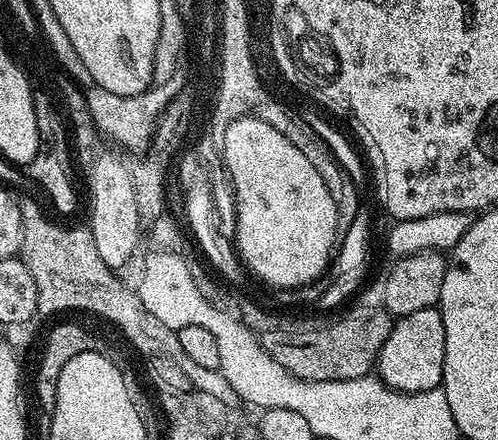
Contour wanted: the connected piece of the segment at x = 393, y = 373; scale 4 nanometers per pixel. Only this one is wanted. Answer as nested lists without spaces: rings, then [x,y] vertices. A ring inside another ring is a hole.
[[[439,308],[414,311],[414,315],[406,315],[393,324],[378,358],[378,376],[384,384],[400,393],[438,389],[444,380],[445,355],[446,331]]]

